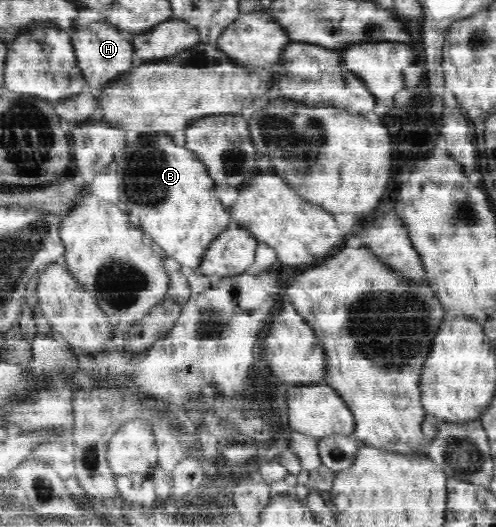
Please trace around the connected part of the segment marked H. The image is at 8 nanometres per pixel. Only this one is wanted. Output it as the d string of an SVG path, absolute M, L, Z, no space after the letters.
M90 23L80 29L72 29L71 37L73 48L76 49L76 61L84 79L92 89L104 89L110 87L110 81L122 79L122 76L134 68L134 45L132 35L116 29L110 23Z

